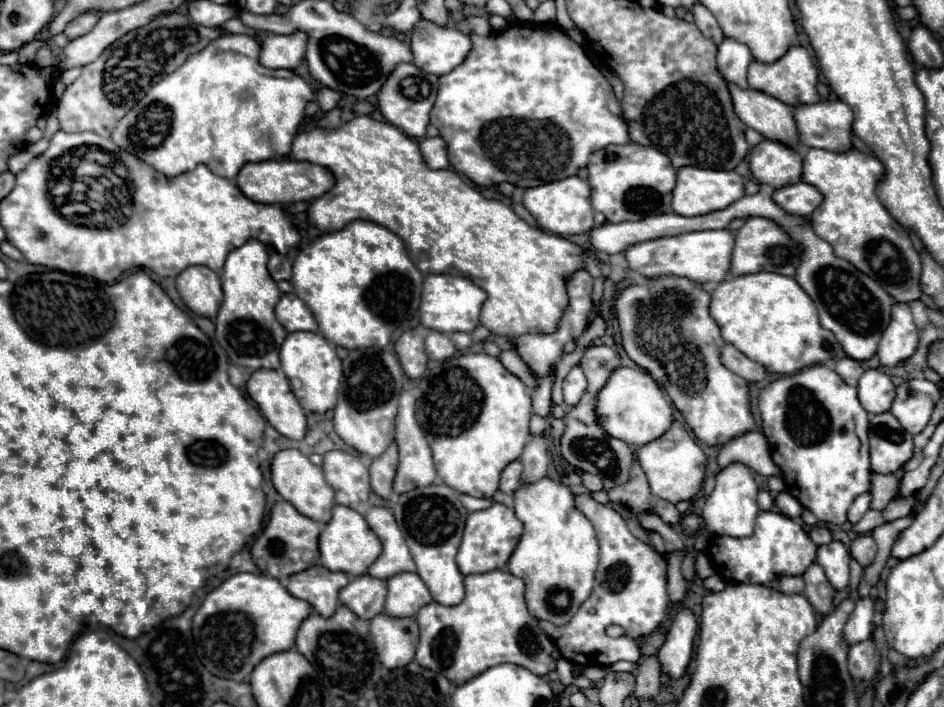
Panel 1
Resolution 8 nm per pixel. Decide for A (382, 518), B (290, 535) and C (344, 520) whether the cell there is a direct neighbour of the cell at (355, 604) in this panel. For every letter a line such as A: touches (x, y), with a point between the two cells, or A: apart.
A: touches (376, 577)
B: apart
C: touches (359, 575)

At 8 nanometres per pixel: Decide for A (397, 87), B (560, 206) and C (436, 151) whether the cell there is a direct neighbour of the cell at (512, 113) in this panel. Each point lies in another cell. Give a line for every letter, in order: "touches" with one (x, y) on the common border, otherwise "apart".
A: touches (435, 100)
B: touches (550, 181)
C: touches (446, 150)

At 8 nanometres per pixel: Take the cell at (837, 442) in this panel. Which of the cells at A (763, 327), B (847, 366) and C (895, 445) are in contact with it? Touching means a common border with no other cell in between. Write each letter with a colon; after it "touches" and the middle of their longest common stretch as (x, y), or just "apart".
A: touches (806, 367)
B: touches (841, 378)
C: touches (869, 445)

